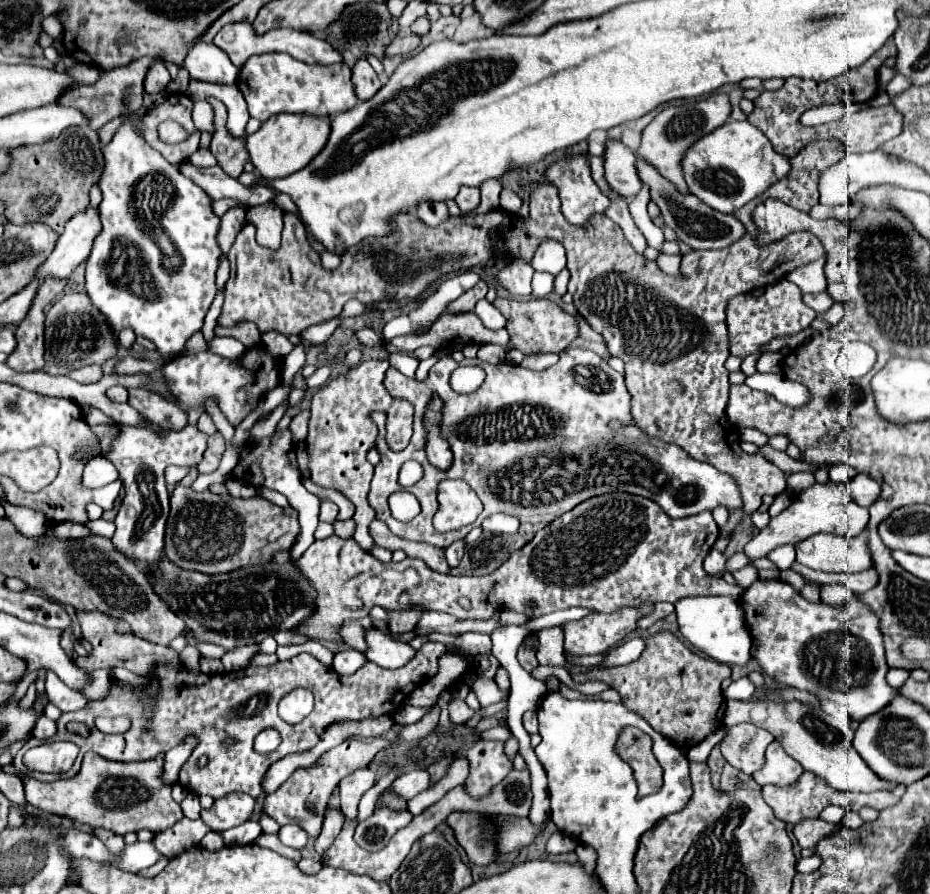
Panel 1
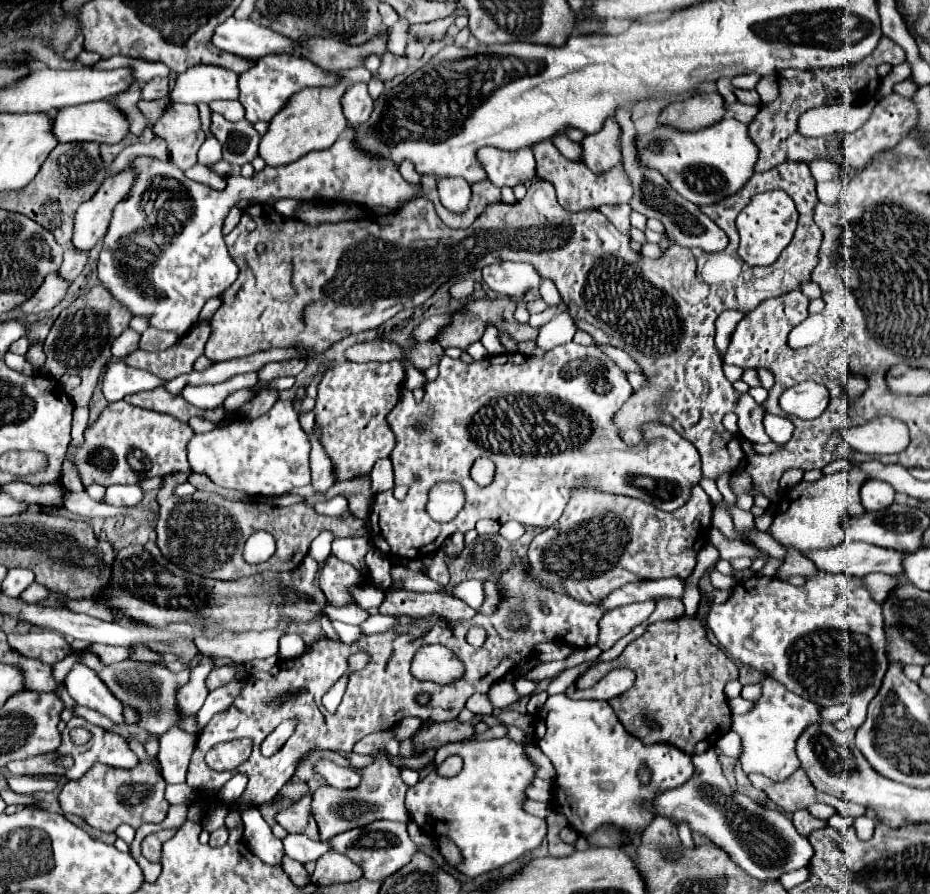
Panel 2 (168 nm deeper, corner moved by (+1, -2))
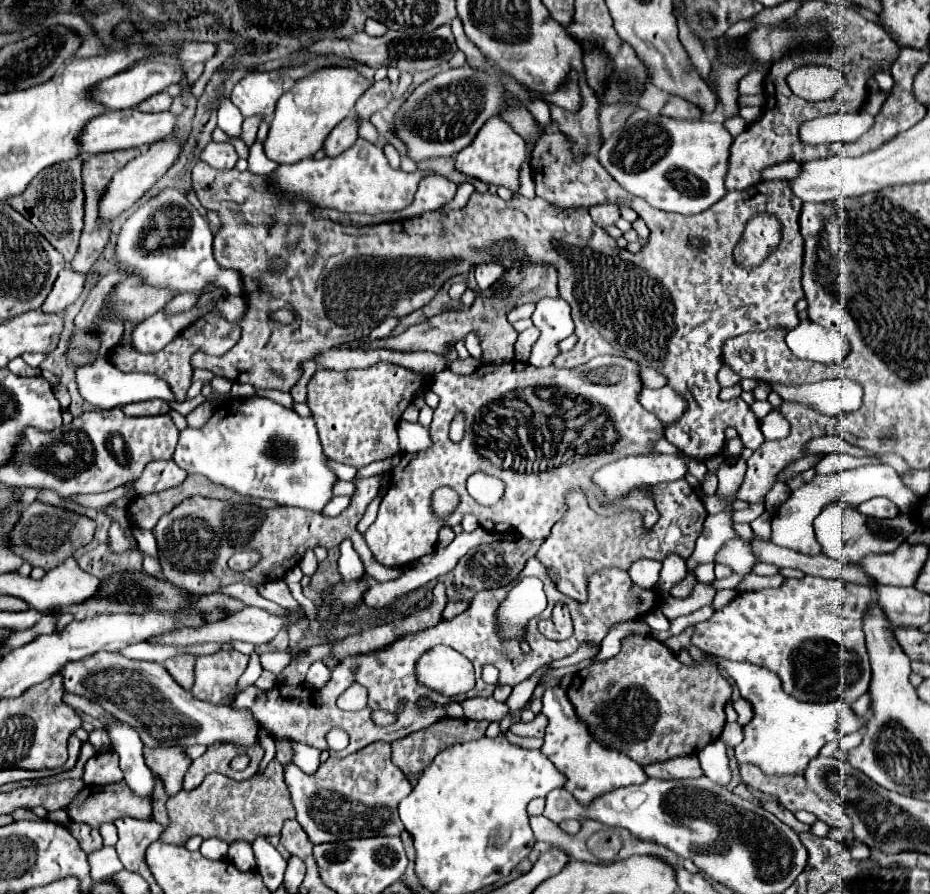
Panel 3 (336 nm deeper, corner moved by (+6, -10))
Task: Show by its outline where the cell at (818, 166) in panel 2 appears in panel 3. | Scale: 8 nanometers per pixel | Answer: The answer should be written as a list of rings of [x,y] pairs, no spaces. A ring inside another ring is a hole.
[[[786,161],[786,163],[780,163],[776,167],[770,167],[768,171],[764,171],[764,179],[794,179],[798,177],[802,171],[802,165],[796,163],[796,161]]]

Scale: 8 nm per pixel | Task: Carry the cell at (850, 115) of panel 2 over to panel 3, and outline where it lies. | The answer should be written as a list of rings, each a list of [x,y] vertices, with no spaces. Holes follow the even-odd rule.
[[[840,111],[826,117],[816,117],[812,121],[806,121],[800,127],[800,141],[808,145],[818,143],[836,143],[836,141],[856,141],[860,135],[864,135],[874,123],[874,117],[866,111],[862,113],[848,113]]]

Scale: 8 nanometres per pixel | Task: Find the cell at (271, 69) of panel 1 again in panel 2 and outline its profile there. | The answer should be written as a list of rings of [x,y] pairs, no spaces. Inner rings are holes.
[[[265,55],[257,61],[255,67],[239,75],[239,103],[245,107],[245,119],[251,123],[257,121],[271,121],[275,113],[279,113],[291,95],[305,87],[321,87],[321,85],[333,85],[339,77],[333,73],[321,71],[317,65],[313,65],[307,59],[299,59],[293,55]]]

